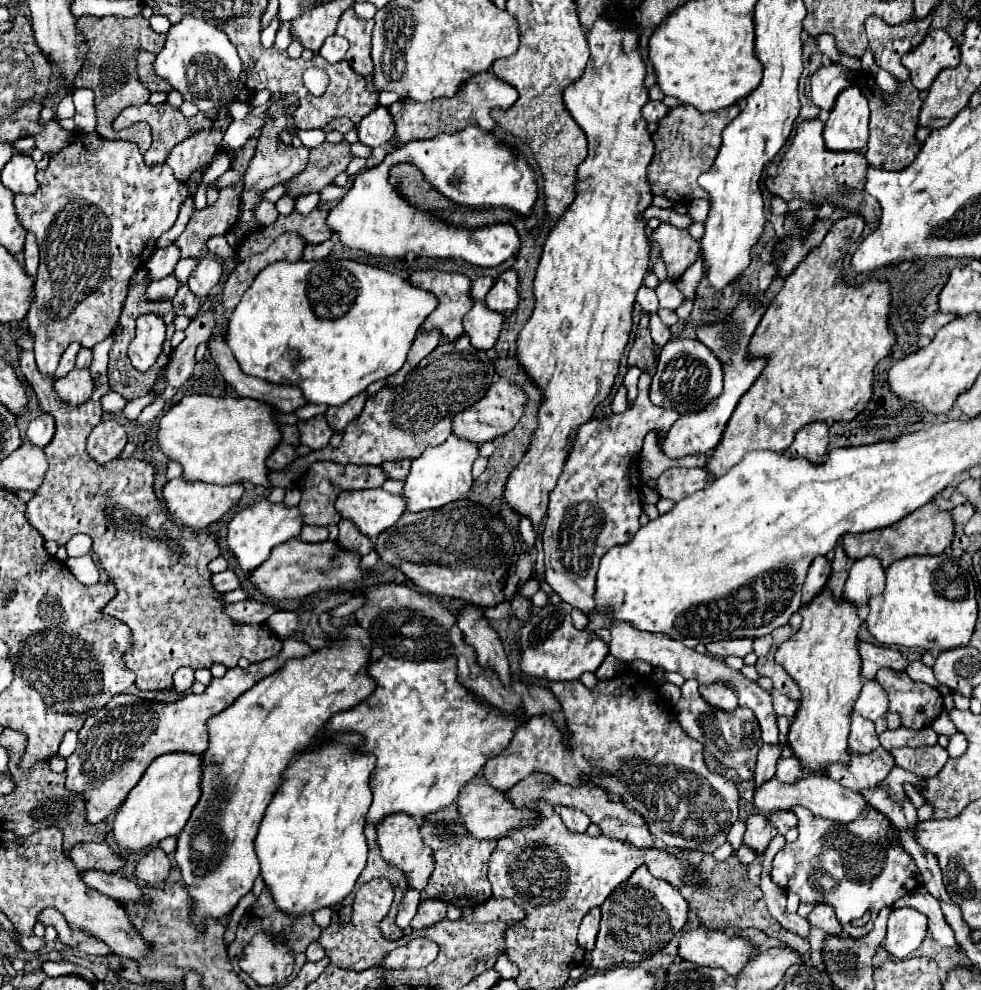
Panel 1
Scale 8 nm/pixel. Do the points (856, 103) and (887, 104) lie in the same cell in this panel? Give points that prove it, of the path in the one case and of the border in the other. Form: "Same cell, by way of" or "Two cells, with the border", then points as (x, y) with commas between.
Two cells, with the border (853, 84), (860, 88), (860, 91), (862, 91), (869, 103), (869, 137), (867, 148), (864, 151)

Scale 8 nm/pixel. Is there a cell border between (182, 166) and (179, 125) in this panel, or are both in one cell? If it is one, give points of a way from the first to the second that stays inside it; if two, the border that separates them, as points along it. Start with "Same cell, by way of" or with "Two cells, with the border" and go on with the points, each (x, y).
Two cells, with the border (165, 164), (168, 155), (178, 143), (181, 143), (184, 139), (192, 138), (201, 132), (211, 131), (214, 128), (213, 119)

